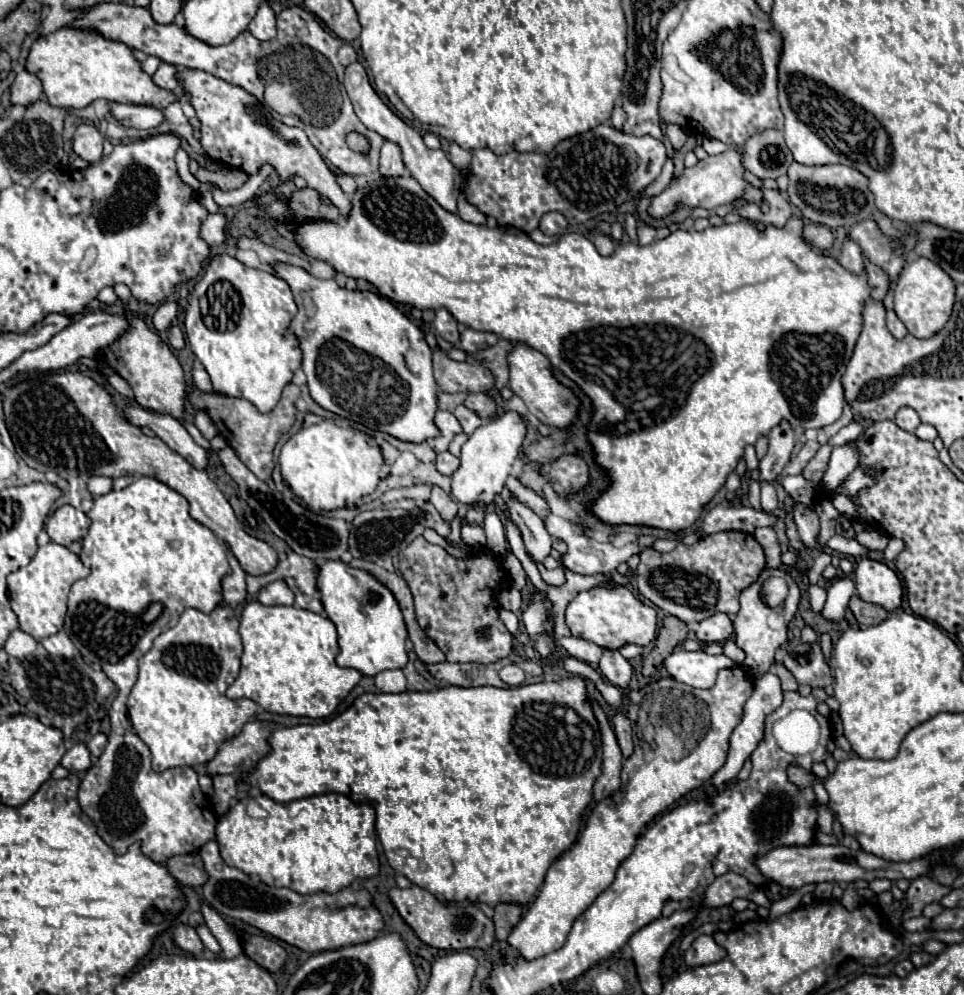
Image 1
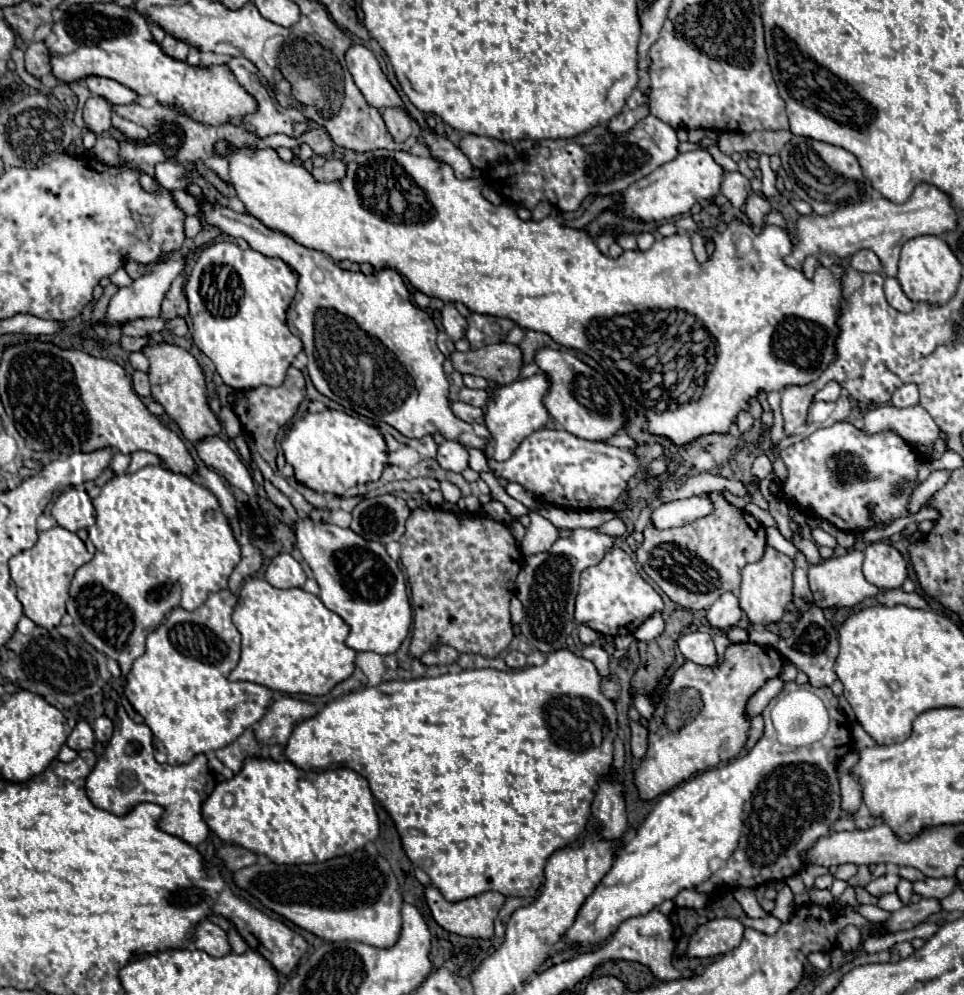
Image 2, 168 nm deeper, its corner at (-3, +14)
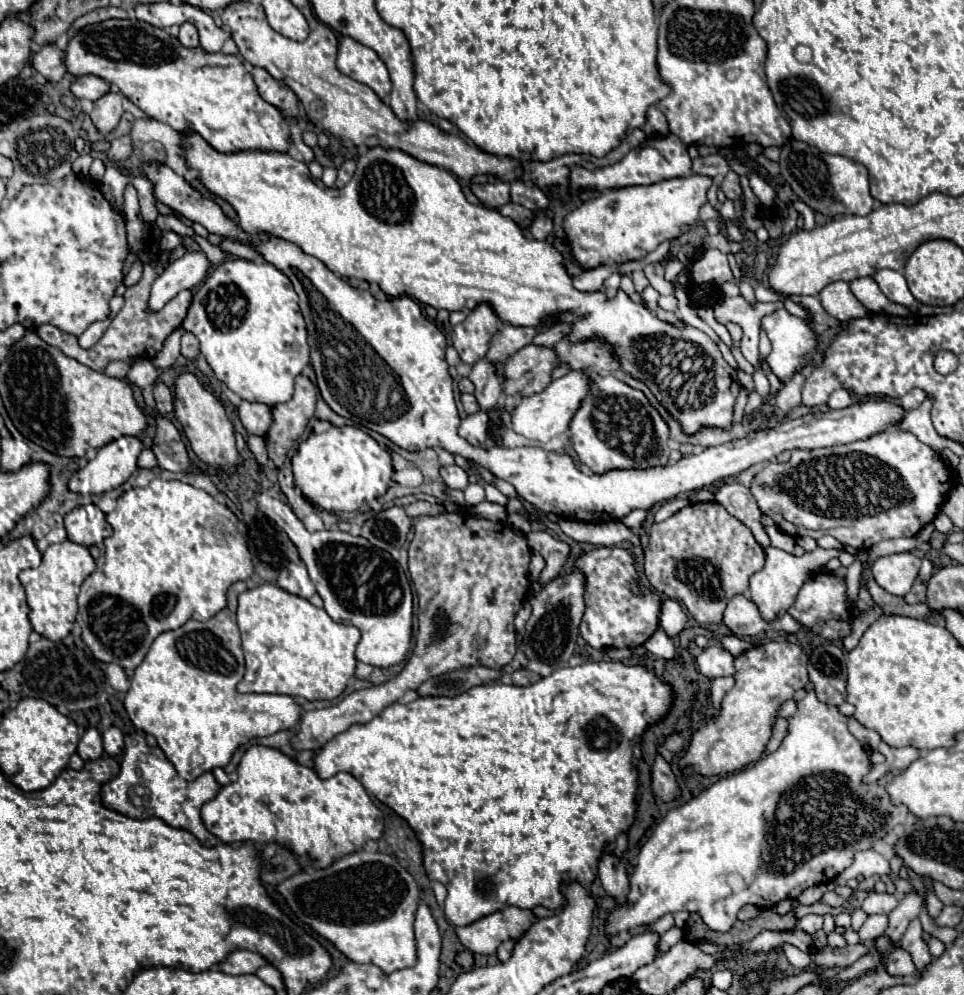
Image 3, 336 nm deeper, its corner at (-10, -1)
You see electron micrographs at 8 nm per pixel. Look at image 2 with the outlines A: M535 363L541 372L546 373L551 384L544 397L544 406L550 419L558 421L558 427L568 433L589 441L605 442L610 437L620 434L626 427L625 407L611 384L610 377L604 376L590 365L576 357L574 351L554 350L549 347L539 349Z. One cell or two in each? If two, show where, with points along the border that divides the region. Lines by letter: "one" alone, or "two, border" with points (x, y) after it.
A: one

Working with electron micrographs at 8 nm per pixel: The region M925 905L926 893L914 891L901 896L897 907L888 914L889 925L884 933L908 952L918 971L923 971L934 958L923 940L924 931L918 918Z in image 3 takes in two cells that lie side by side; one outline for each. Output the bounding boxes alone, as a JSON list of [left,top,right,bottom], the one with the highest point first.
[[884,891,926,945],[898,917,934,971]]

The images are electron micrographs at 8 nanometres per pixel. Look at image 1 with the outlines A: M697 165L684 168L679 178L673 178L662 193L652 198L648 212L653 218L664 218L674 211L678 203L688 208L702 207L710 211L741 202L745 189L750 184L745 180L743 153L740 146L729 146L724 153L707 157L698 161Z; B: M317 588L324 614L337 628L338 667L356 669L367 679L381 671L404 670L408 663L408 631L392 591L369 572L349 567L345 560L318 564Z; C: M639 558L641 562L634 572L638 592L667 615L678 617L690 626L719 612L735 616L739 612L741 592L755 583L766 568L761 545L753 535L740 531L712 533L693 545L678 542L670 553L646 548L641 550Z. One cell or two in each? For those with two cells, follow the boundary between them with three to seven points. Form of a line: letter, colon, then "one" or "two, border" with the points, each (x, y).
A: one
B: one
C: one

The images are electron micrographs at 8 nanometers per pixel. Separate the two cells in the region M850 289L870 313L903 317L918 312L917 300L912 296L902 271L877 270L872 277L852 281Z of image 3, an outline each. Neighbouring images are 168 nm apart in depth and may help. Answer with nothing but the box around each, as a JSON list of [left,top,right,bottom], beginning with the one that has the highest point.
[[872,269,918,314],[850,277,915,316]]

